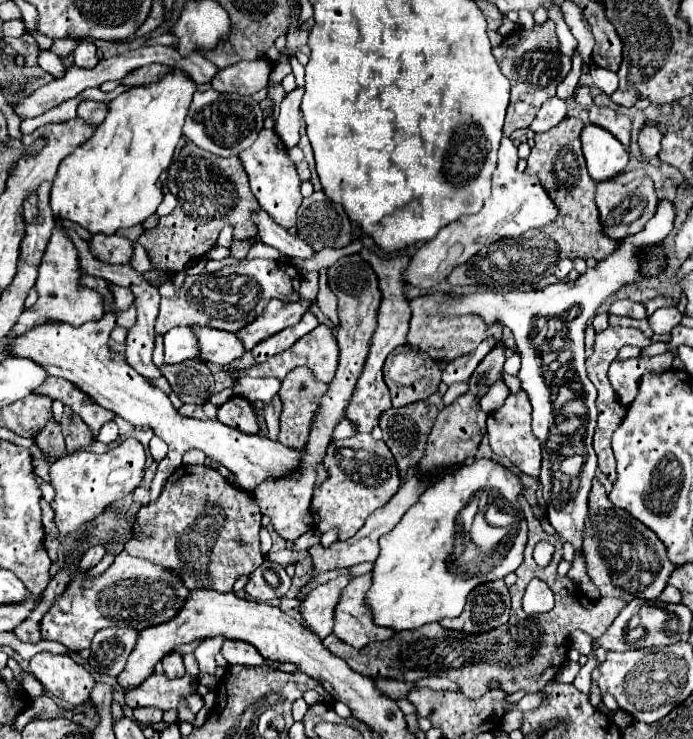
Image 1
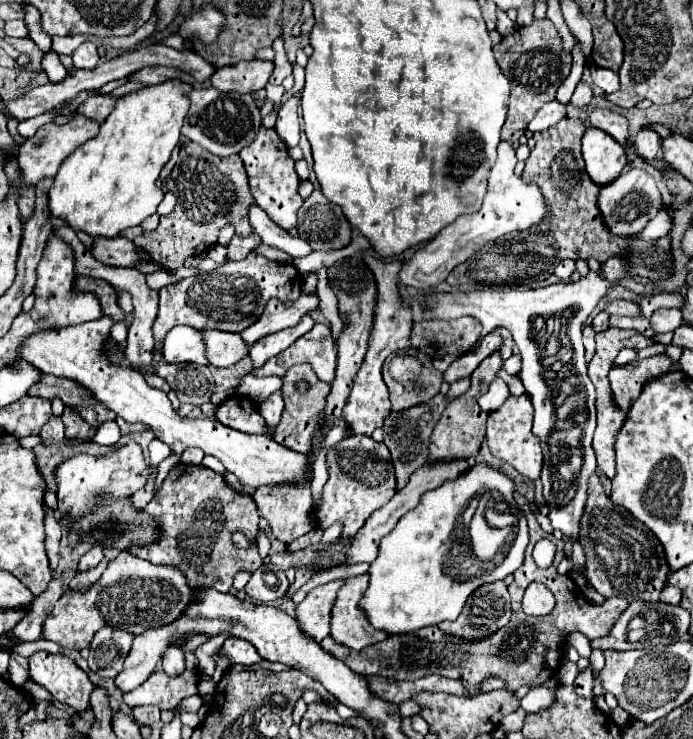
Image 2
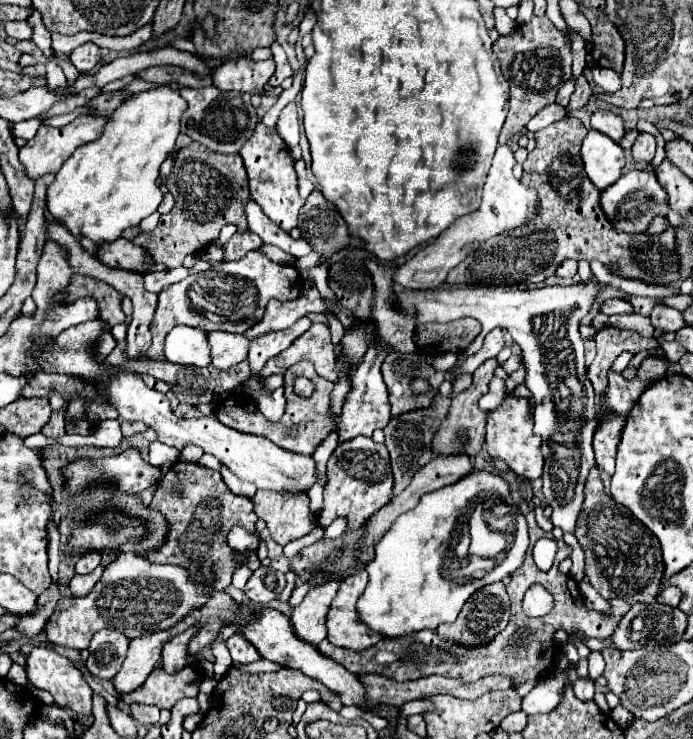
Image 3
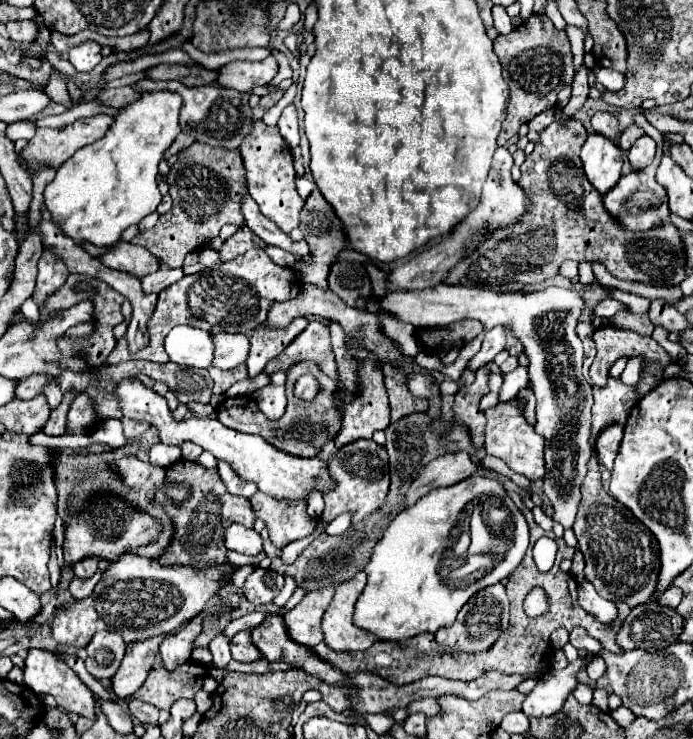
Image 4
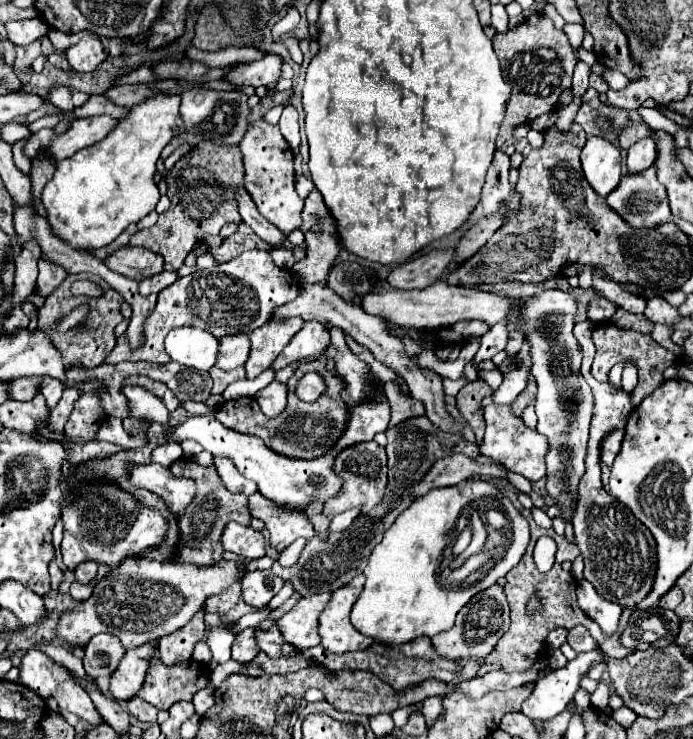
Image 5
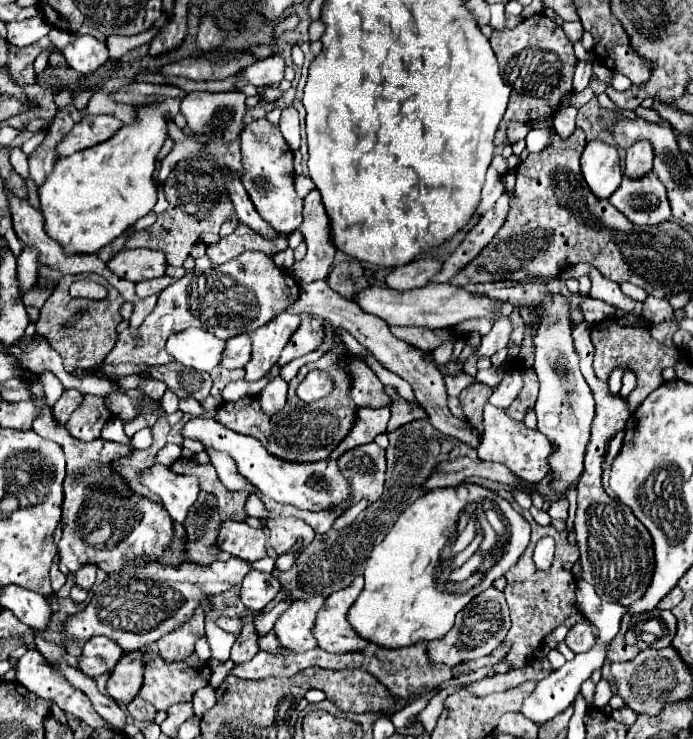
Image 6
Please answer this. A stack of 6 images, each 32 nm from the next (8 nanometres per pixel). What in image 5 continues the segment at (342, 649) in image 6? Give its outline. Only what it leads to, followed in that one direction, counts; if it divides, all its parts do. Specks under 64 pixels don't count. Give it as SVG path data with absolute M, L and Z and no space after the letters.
M356 574L356 578L352 578L348 586L340 586L340 590L334 590L332 600L320 614L320 644L326 650L342 654L372 646L374 640L364 634L358 634L358 630L350 622L350 612L358 594L364 588L364 580L364 574Z

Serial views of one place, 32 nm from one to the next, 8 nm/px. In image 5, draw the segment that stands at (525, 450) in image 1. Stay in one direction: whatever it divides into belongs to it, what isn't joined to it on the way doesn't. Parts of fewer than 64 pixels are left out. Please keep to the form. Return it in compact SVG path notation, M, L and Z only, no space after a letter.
M500 404L486 406L486 436L484 436L484 444L480 446L480 452L484 456L496 458L508 470L526 476L530 482L536 482L546 474L546 464L544 464L546 450L548 450L548 440L536 430L524 426L524 420L516 418L510 406L500 406Z

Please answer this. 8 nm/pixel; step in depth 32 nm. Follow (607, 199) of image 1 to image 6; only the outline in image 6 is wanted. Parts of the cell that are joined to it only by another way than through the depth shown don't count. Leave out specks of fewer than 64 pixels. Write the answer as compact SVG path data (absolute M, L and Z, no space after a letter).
M654 170L644 178L622 178L620 188L608 202L634 226L656 226L672 218L666 190Z

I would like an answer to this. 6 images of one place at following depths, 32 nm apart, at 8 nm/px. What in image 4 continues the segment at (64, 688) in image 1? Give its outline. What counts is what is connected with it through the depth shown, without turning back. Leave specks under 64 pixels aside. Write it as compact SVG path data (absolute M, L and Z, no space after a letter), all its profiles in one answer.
M30 648L24 660L24 684L30 686L36 694L52 694L58 702L58 708L66 712L74 712L78 716L94 720L94 700L92 690L80 680L80 676L54 652L42 648Z

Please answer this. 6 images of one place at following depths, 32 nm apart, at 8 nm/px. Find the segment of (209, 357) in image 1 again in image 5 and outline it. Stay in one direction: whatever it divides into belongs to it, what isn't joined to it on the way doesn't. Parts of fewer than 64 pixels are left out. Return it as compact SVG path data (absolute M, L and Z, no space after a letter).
M234 334L234 336L222 336L220 340L220 354L216 360L216 366L222 370L234 370L242 364L246 364L250 354L250 340L246 334Z

